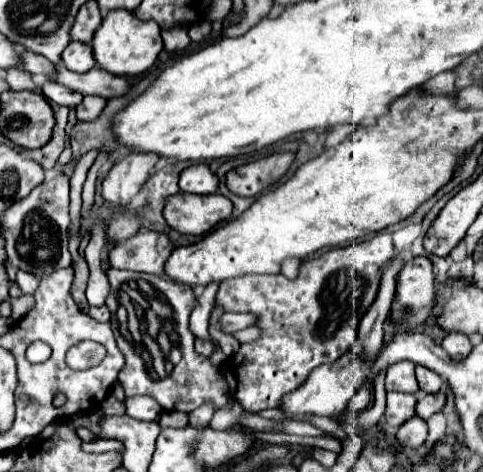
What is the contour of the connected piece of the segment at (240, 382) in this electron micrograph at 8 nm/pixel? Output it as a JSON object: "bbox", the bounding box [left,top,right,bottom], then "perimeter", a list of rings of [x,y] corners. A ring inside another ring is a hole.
{"bbox":[217,232,395,412],"perimeter":[[[379,232],[375,238],[353,244],[347,248],[335,248],[325,252],[319,258],[307,260],[299,268],[299,276],[295,280],[287,280],[283,274],[275,276],[241,276],[223,280],[217,292],[217,306],[225,312],[251,312],[257,316],[257,326],[261,328],[261,336],[247,346],[241,344],[239,352],[227,358],[221,364],[221,374],[229,384],[229,396],[243,406],[247,412],[261,412],[265,408],[277,408],[281,396],[299,388],[313,368],[321,364],[331,364],[341,358],[357,340],[357,324],[365,310],[371,306],[377,284],[379,284],[379,270],[395,256],[391,234]]]}

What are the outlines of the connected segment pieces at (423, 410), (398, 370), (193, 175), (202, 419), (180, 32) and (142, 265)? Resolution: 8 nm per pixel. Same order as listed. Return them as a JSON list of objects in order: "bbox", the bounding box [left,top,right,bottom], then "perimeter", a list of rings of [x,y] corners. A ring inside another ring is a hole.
[{"bbox":[415,392,445,420],"perimeter":[[[435,392],[435,394],[421,394],[415,406],[415,414],[423,420],[427,420],[429,416],[433,416],[435,412],[439,412],[445,404],[445,394],[443,392]]]},{"bbox":[385,362,419,394],"perimeter":[[[397,362],[391,368],[387,368],[387,378],[385,378],[385,390],[393,392],[407,392],[415,394],[419,392],[417,380],[415,380],[415,364],[411,362]]]},{"bbox":[179,164,219,194],"perimeter":[[[207,164],[189,166],[187,170],[183,170],[179,180],[181,192],[189,192],[189,194],[213,194],[217,190],[217,184],[219,180],[209,170]]]},{"bbox":[189,404,215,430],"perimeter":[[[203,404],[203,408],[197,408],[189,414],[189,424],[197,430],[203,430],[209,424],[209,420],[213,418],[213,412],[215,410],[211,408],[211,404]]]},{"bbox":[161,26,191,52],"perimeter":[[[175,26],[171,30],[163,30],[161,32],[161,38],[163,38],[163,46],[165,46],[167,52],[183,50],[191,42],[189,36],[187,36],[187,28],[185,26]]]},{"bbox":[109,232,173,274],"perimeter":[[[143,232],[135,234],[123,244],[117,244],[109,254],[109,262],[119,270],[135,270],[149,274],[163,274],[163,264],[169,258],[173,246],[165,234]]]}]

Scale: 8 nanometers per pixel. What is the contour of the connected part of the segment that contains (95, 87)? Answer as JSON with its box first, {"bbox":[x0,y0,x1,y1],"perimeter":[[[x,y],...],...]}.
{"bbox":[49,62,129,98],"perimeter":[[[59,62],[59,64],[55,64],[55,74],[49,76],[49,80],[59,82],[67,88],[73,88],[75,92],[81,92],[83,96],[95,94],[95,96],[103,96],[103,98],[115,98],[115,96],[123,96],[129,90],[129,82],[123,76],[113,76],[99,66],[91,68],[89,72],[79,74],[79,72],[67,70]]]}

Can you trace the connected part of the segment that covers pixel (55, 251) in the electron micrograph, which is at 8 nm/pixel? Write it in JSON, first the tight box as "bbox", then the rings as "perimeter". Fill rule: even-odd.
{"bbox":[1,174,71,278],"perimeter":[[[59,174],[39,184],[27,198],[17,200],[1,216],[1,234],[5,238],[5,250],[13,266],[31,272],[37,278],[53,272],[55,268],[71,266],[71,254],[67,250],[69,216],[69,176]]]}

